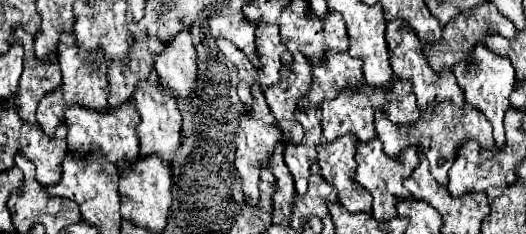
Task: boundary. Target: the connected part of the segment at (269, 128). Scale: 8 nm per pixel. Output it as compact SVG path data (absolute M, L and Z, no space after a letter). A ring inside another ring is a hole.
M258 84L252 86L252 94L254 94L254 104L252 104L252 114L246 114L240 120L240 132L236 136L236 160L234 166L238 168L240 176L242 176L242 190L246 194L246 198L250 198L252 202L260 200L260 192L258 192L258 182L260 182L260 166L268 166L268 154L272 154L272 150L276 150L276 142L284 144L280 128L276 126L276 118L272 118L272 112L268 110L268 104L264 102L264 92Z

